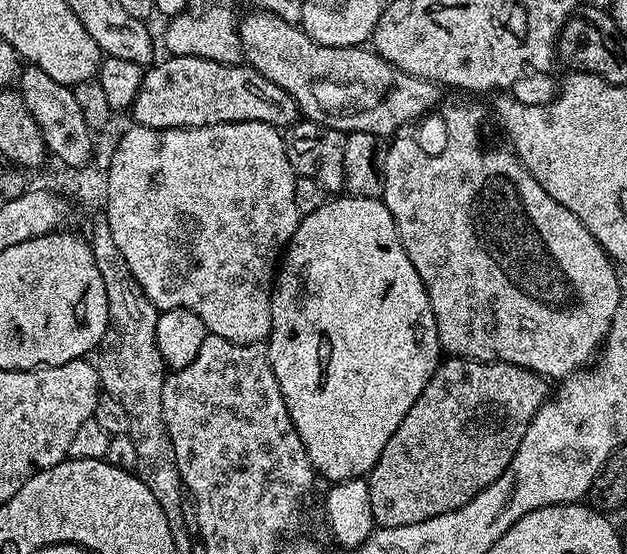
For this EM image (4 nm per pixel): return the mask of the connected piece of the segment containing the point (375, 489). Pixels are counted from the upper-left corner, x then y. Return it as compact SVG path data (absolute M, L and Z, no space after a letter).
M445 359L437 366L430 382L426 382L422 394L418 394L418 402L414 402L414 406L410 406L406 418L402 418L402 422L398 422L398 430L394 430L394 434L390 434L390 442L386 442L386 446L382 446L382 454L378 458L378 462L366 477L370 490L373 521L382 528L397 528L398 526L410 526L414 522L426 522L426 518L434 518L438 514L446 514L466 506L466 502L470 502L470 498L474 498L479 492L485 492L510 466L510 462L518 450L518 442L522 442L522 434L526 434L530 422L538 414L538 410L545 400L549 399L550 387L548 388L548 384L549 381L545 377L531 372L529 368L519 368L513 364L498 364L491 360Z

